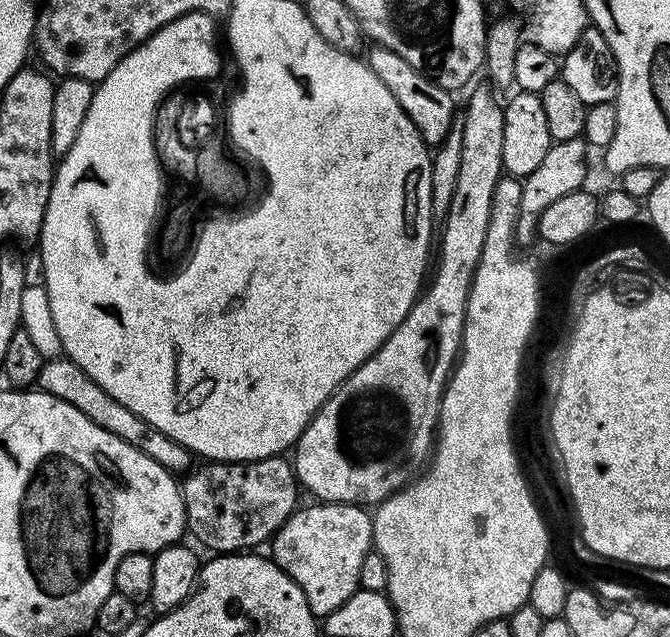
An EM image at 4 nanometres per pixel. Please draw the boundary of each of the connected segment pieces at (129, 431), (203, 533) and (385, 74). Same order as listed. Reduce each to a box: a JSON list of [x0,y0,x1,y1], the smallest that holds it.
[[38,359,194,474],[180,455,298,554],[366,47,454,146]]

